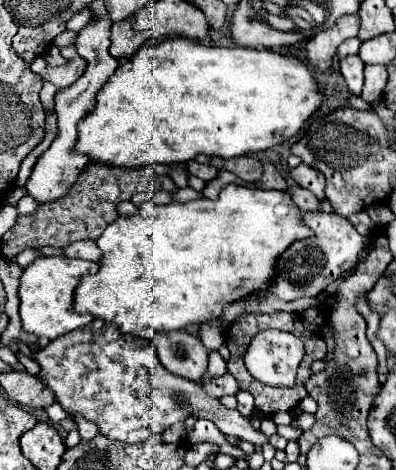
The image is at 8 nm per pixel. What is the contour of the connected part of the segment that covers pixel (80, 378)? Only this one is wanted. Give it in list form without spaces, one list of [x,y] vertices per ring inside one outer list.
[[[95,319],[85,327],[79,327],[71,333],[65,333],[61,337],[53,339],[47,347],[35,351],[33,359],[41,365],[39,379],[55,393],[57,403],[71,417],[83,417],[83,419],[95,423],[99,427],[99,433],[109,437],[111,441],[137,445],[137,443],[145,441],[149,437],[149,433],[153,433],[153,435],[163,433],[173,423],[185,421],[187,417],[193,415],[197,419],[213,421],[221,429],[221,433],[225,433],[225,435],[237,435],[237,437],[241,437],[253,445],[259,445],[259,447],[269,443],[273,449],[285,449],[285,445],[287,445],[285,437],[281,437],[277,433],[267,437],[263,431],[257,431],[239,411],[225,409],[219,401],[209,399],[207,393],[203,393],[201,383],[187,381],[183,377],[167,371],[161,365],[161,361],[157,359],[157,353],[155,353],[155,347],[151,341],[147,341],[143,337],[135,337],[135,335],[125,335],[119,329],[115,329],[113,325],[105,325],[103,321]]]

